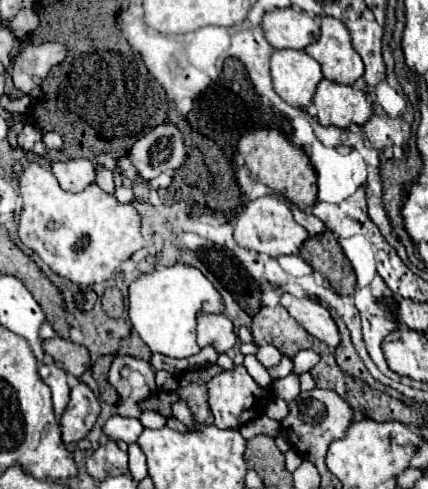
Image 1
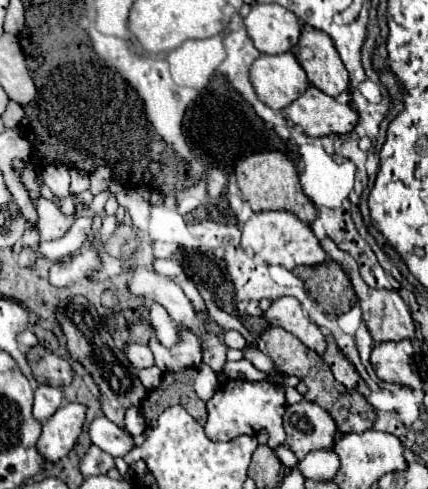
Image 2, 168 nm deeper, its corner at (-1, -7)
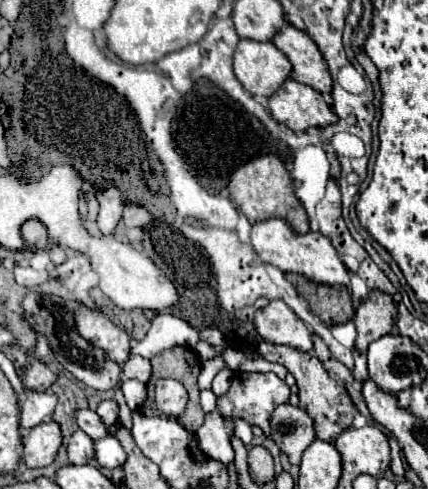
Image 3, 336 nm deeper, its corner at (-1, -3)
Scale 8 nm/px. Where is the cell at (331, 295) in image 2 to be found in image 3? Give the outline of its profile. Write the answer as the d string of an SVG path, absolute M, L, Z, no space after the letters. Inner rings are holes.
M285 274L285 278L297 288L297 292L309 302L311 310L325 324L339 324L353 318L355 306L347 286L317 284L303 274Z

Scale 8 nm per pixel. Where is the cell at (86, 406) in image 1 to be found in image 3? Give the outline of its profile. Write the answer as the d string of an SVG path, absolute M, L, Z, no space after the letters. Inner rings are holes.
M47 420L23 436L23 460L29 468L43 468L49 466L63 444L61 426L55 420Z

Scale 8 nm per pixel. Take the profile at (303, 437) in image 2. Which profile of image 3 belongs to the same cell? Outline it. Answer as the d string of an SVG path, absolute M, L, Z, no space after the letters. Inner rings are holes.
M281 404L275 408L271 418L271 436L289 456L291 464L299 464L303 450L317 438L315 422L303 408Z

